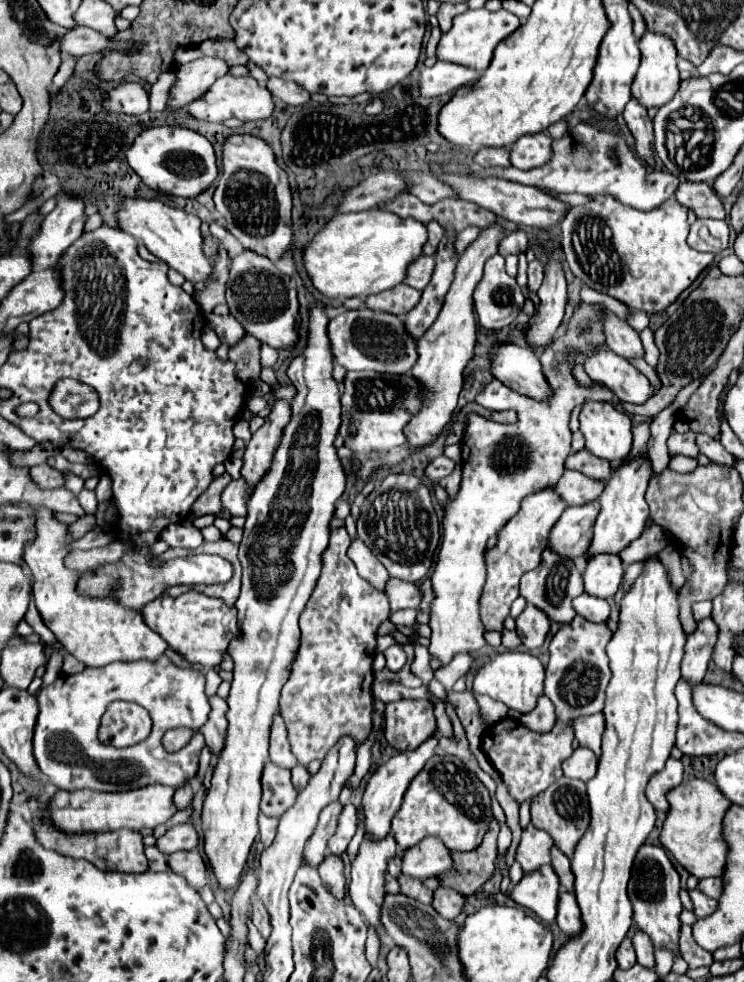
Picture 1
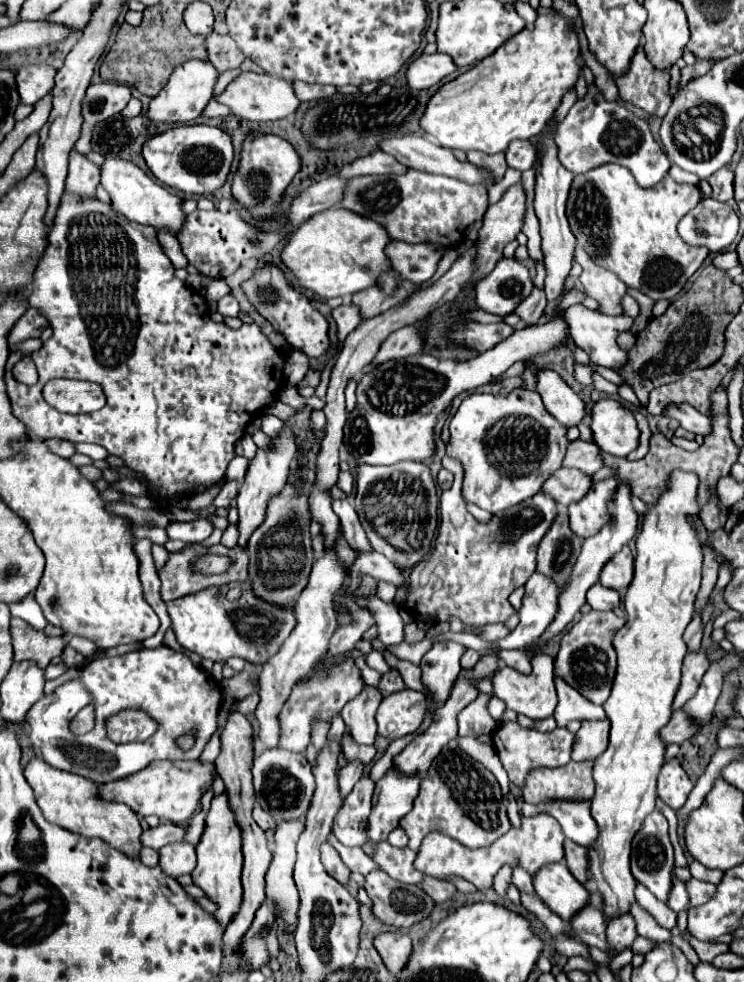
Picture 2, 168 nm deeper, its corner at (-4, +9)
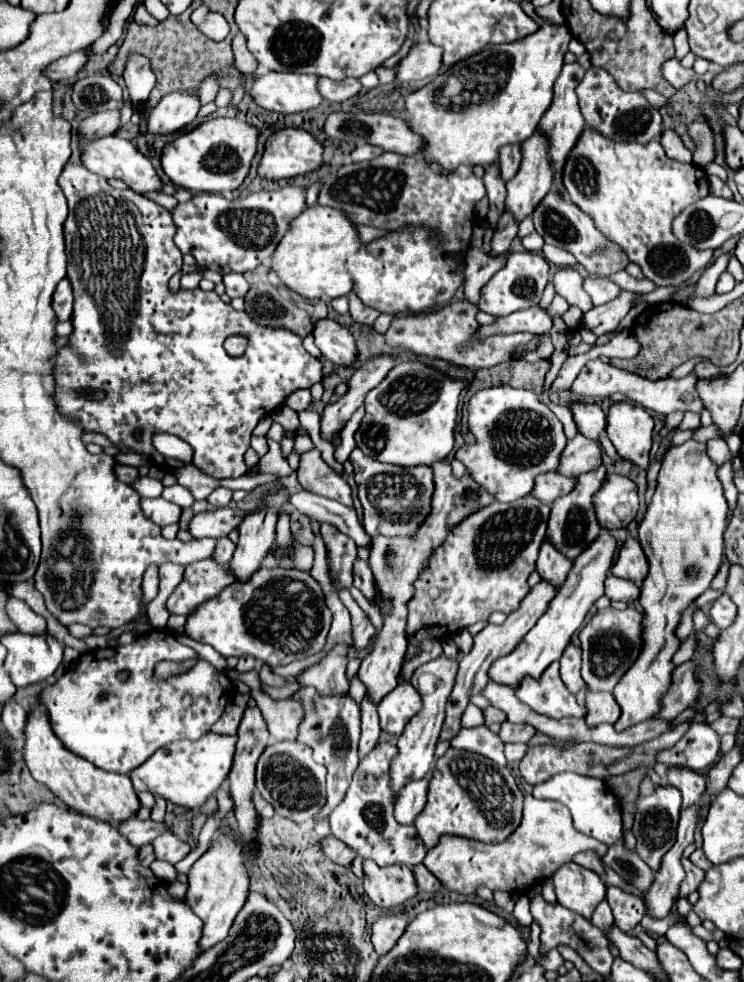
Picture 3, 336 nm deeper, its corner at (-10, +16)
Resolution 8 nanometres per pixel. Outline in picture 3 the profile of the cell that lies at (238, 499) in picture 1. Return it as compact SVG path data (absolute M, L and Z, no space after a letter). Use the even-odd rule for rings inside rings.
M218 486L206 500L210 502L212 508L224 508L224 506L228 506L232 502L232 490L228 490L224 486Z

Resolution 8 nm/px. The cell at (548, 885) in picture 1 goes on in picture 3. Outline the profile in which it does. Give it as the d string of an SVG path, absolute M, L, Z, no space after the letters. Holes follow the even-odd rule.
M574 862L566 864L566 868L558 868L558 872L554 872L552 876L552 882L558 902L584 918L590 918L594 908L606 896L606 886L602 878L596 872Z

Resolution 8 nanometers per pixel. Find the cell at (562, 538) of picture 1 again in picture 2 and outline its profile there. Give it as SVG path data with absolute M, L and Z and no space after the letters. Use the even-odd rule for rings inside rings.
M616 479L608 481L598 481L592 485L592 489L580 499L578 503L572 503L568 507L568 517L570 517L570 529L586 539L592 537L600 531L602 523L608 523L608 511L606 511L606 501L612 497L612 491L618 487Z

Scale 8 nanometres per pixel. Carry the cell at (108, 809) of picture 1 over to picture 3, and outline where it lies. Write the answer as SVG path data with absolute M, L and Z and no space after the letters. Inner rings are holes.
M206 732L200 740L178 740L174 744L168 744L166 748L160 748L154 752L152 760L142 764L142 768L136 768L130 774L130 780L134 784L134 790L152 792L164 796L164 800L174 802L184 808L194 808L198 804L204 804L210 794L214 794L224 778L228 776L234 760L234 746L236 736L222 736L216 732Z

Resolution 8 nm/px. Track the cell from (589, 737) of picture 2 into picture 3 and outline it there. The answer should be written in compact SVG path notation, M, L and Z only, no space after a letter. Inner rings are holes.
M588 690L586 692L586 708L588 708L586 722L590 726L602 724L602 722L614 724L620 716L620 706L614 700L612 692L592 692L592 690Z

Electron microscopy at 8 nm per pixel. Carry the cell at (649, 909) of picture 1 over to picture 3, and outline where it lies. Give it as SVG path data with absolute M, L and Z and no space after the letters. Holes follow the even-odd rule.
M668 784L656 786L650 796L638 796L632 834L636 834L638 854L642 856L642 860L646 860L646 864L650 864L650 868L660 868L662 856L674 846L678 814L680 814L680 792Z

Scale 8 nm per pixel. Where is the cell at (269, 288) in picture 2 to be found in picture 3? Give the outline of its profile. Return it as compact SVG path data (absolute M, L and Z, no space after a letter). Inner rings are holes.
M320 320L314 326L314 338L320 352L338 366L354 366L358 362L356 340L350 330L334 320Z

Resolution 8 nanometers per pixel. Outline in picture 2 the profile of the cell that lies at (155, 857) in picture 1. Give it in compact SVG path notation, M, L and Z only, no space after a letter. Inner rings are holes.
M144 847L144 851L140 851L140 861L142 861L144 865L148 865L148 867L154 867L154 865L158 865L160 855L158 855L156 849L152 849L152 847Z

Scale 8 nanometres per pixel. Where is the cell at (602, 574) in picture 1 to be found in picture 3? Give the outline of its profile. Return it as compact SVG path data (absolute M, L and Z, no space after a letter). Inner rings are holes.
M626 538L620 546L618 558L612 566L612 574L620 576L626 574L624 580L632 580L636 584L642 584L648 574L648 560L644 556L644 550L638 542L638 538ZM632 574L632 576L630 576Z

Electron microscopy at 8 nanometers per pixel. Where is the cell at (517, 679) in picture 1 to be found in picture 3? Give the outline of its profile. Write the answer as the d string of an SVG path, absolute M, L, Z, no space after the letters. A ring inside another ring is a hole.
M558 662L550 664L550 668L546 668L546 672L540 676L540 680L526 680L526 684L516 690L516 696L534 712L546 714L550 718L586 716L586 708L576 702L574 694L560 680Z

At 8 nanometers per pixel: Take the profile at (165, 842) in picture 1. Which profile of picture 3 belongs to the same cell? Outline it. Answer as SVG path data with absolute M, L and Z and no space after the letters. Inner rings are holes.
M128 818L122 824L118 824L118 832L136 848L150 844L158 834L166 832L164 824L154 822L154 820L138 820L138 818Z

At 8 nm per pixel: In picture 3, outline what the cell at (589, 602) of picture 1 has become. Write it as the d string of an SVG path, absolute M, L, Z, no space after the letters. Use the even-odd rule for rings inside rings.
M610 574L606 578L606 596L610 600L622 600L626 604L634 604L640 598L640 586L630 580L616 578Z

